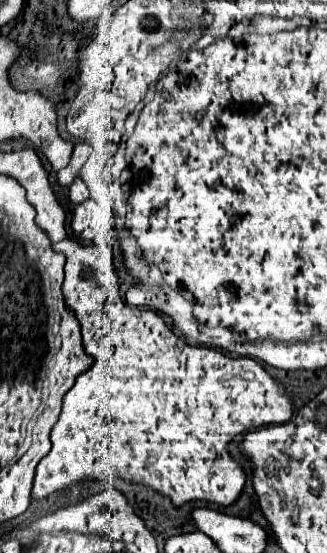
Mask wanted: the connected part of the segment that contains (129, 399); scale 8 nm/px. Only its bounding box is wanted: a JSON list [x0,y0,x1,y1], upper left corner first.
[32,238,294,508]

